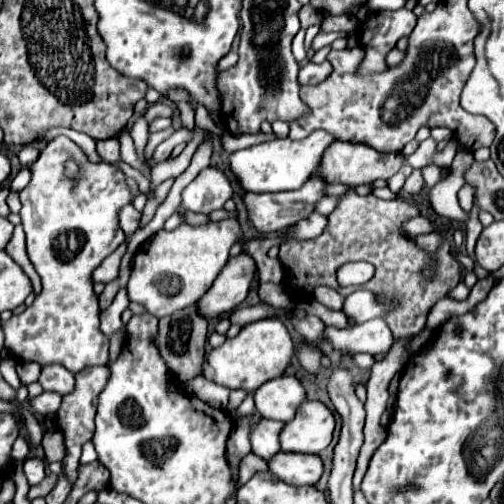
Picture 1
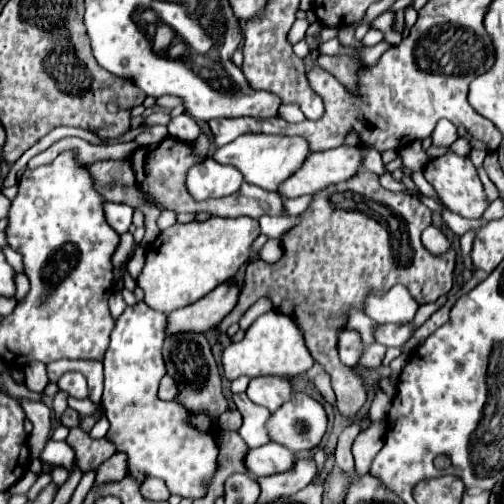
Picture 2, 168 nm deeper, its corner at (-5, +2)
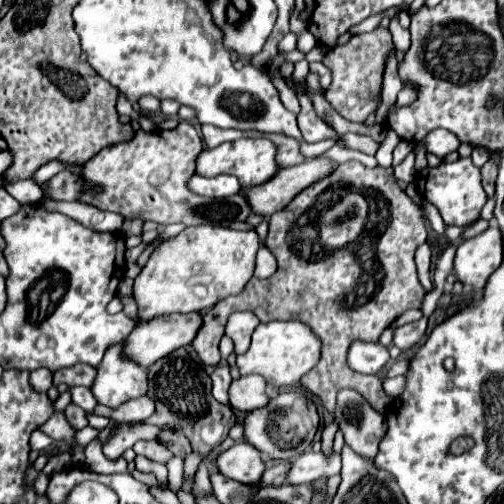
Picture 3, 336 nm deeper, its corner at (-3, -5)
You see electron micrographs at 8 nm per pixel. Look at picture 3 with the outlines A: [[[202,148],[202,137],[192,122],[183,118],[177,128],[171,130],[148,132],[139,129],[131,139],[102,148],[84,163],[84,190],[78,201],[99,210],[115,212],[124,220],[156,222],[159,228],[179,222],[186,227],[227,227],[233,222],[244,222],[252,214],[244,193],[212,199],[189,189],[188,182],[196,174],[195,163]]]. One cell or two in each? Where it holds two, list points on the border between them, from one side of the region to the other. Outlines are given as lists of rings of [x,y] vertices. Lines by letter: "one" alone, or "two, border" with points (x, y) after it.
A: one

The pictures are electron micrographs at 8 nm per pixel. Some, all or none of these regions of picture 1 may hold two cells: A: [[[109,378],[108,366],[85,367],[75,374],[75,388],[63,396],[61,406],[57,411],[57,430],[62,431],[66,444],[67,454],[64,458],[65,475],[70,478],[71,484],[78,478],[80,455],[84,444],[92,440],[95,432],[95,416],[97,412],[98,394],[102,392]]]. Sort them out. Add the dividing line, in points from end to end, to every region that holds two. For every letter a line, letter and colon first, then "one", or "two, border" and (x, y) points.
A: one

